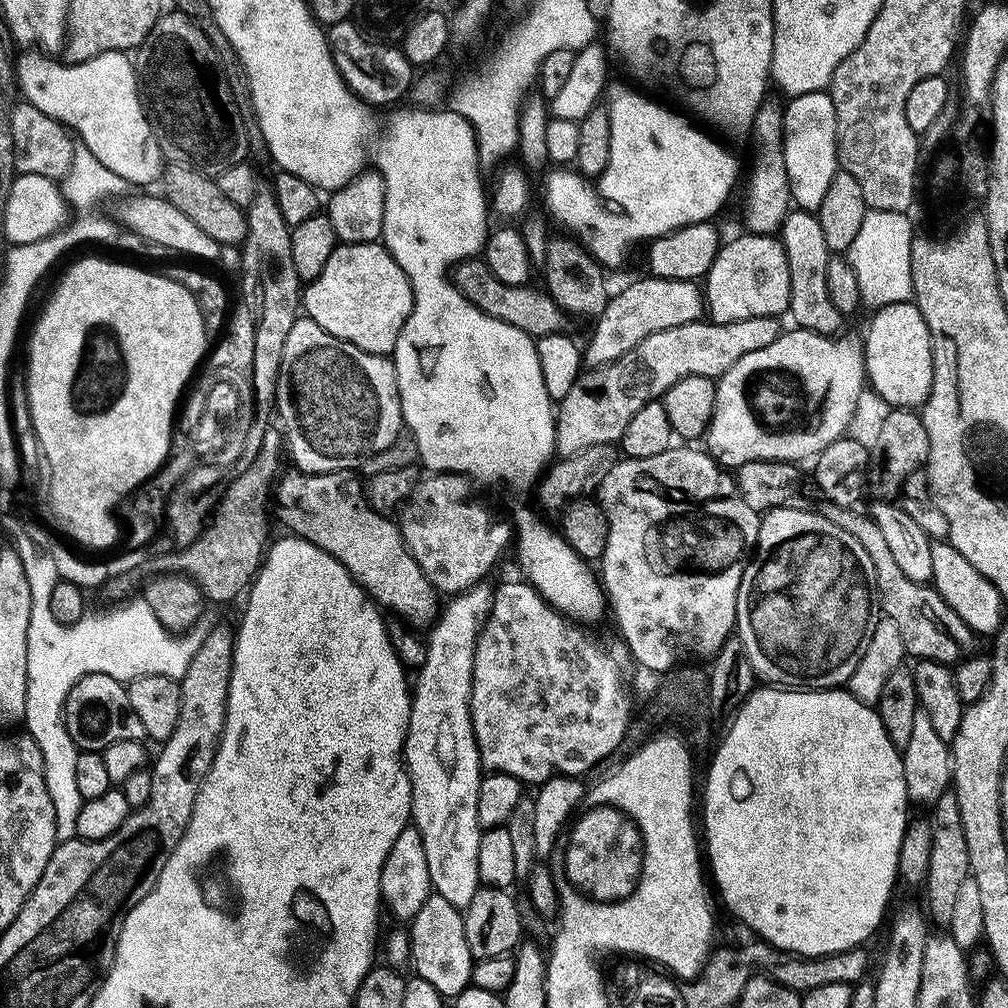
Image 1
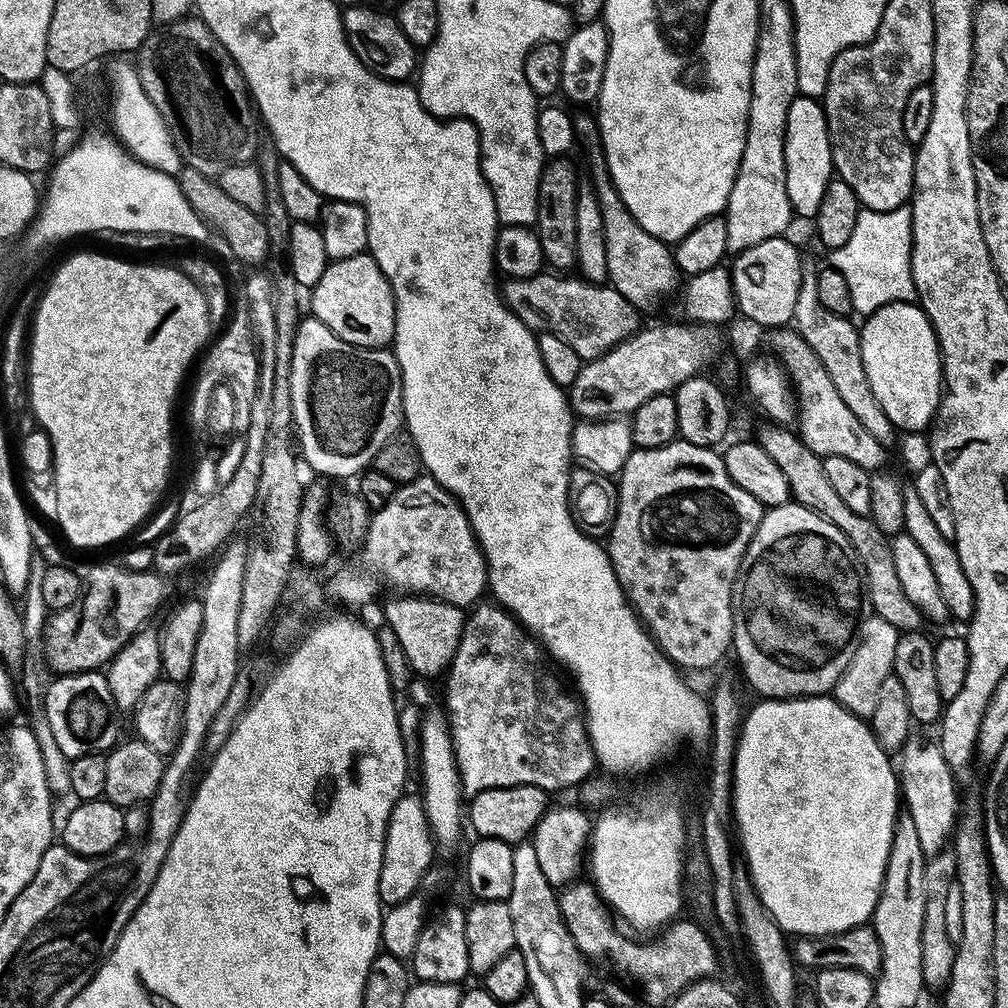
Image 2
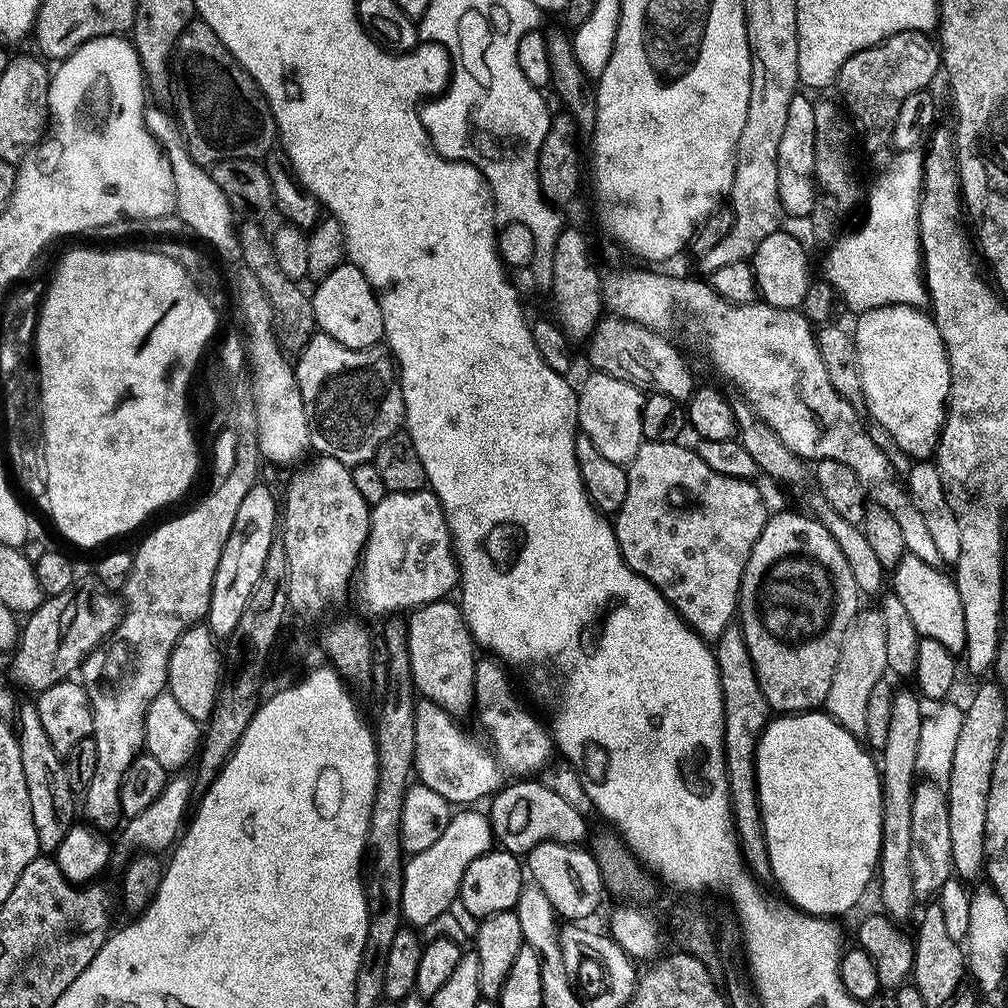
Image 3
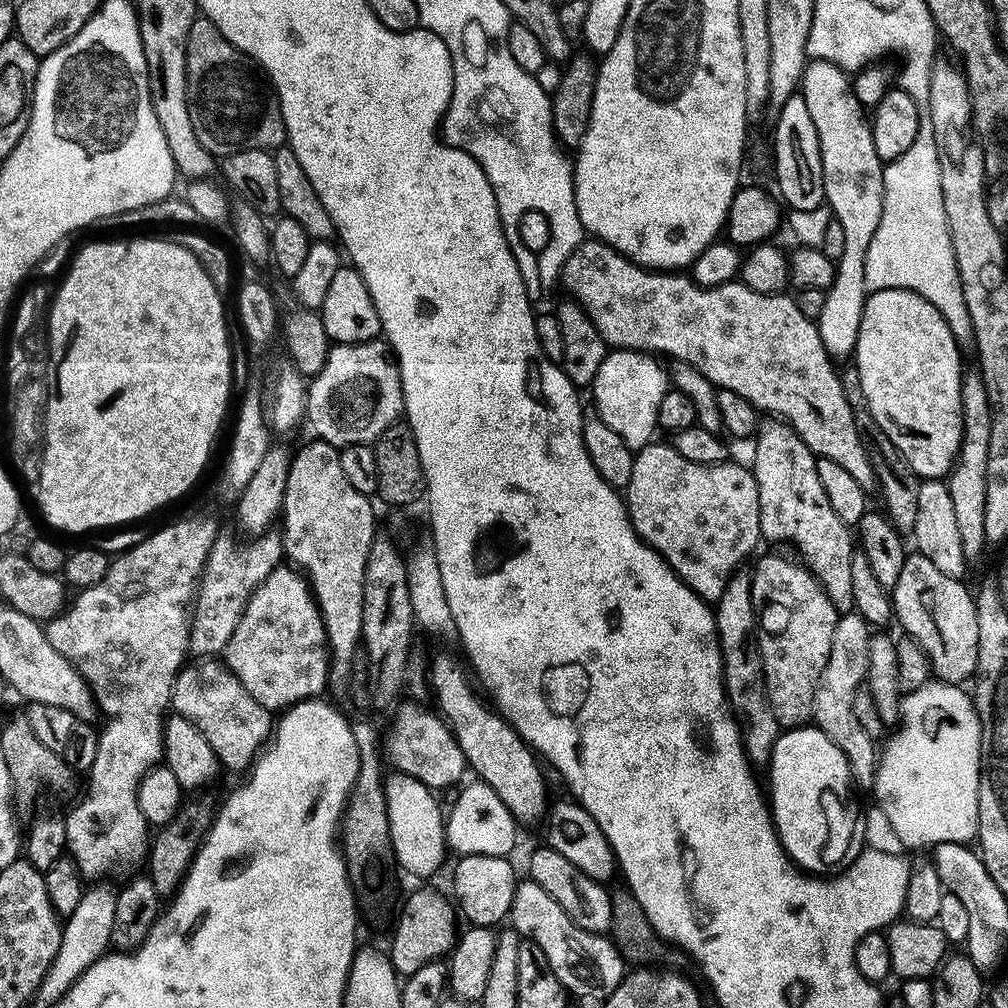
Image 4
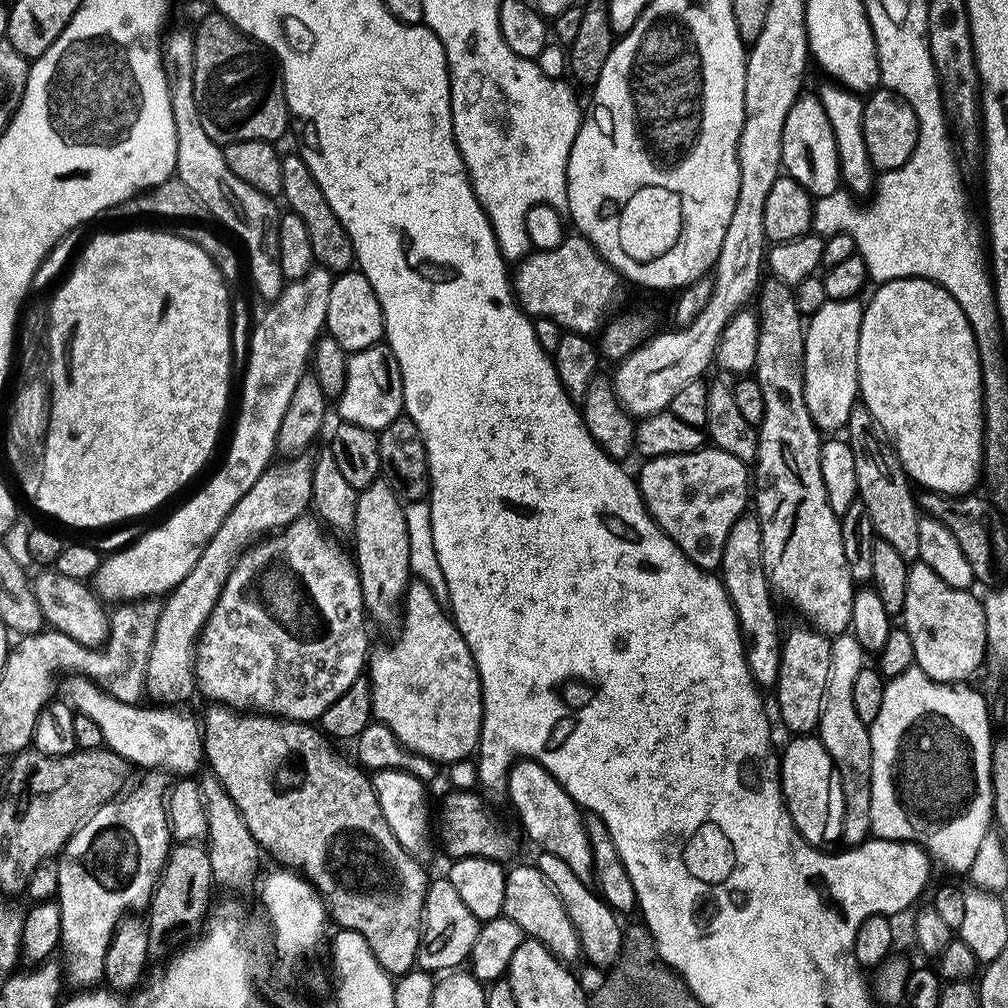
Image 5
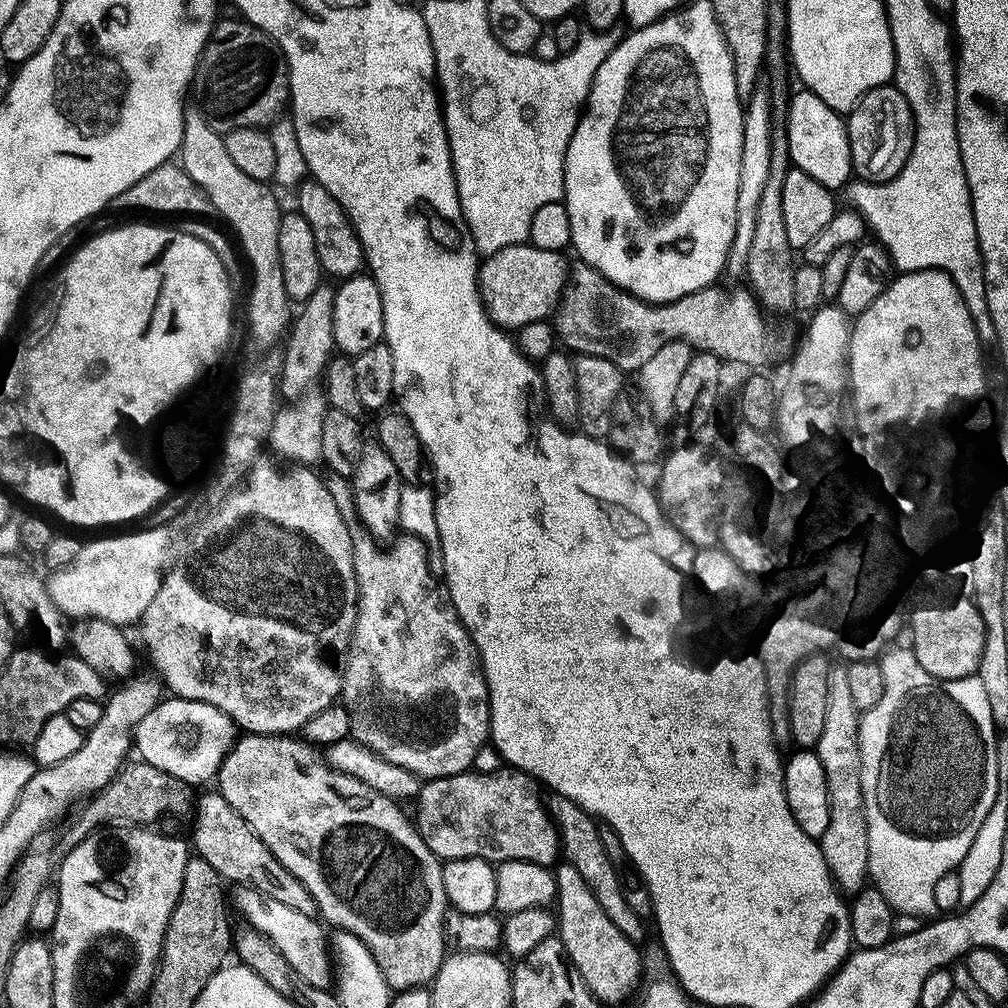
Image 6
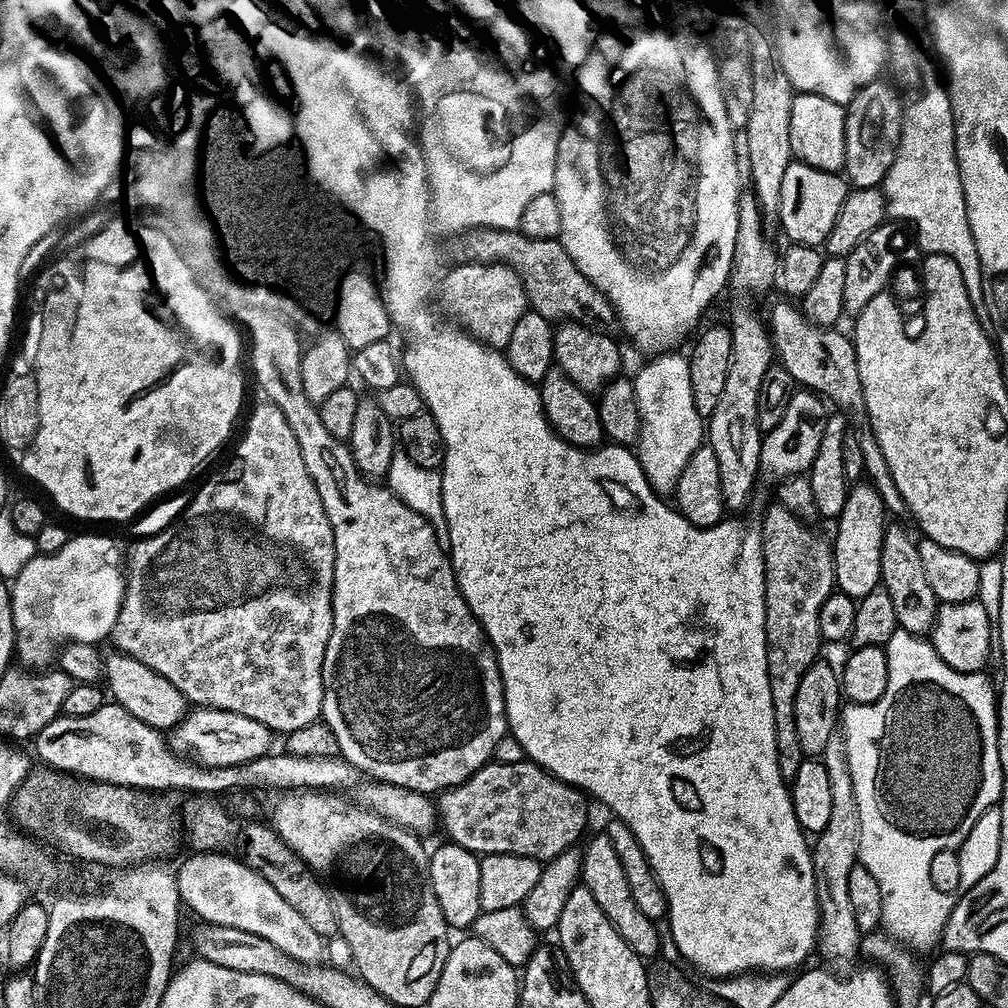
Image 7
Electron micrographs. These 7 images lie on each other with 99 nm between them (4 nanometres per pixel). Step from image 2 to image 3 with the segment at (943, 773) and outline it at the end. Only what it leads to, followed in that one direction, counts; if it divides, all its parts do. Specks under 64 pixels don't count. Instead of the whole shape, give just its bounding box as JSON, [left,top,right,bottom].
[911,782,955,904]

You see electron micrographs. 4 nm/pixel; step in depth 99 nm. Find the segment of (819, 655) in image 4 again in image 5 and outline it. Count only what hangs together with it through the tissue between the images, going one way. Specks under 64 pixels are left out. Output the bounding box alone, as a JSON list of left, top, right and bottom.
[775,635,832,738]

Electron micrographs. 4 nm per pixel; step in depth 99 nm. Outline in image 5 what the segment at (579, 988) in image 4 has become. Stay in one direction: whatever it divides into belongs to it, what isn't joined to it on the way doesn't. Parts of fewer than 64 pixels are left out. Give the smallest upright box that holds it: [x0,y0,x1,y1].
[504,867,581,962]

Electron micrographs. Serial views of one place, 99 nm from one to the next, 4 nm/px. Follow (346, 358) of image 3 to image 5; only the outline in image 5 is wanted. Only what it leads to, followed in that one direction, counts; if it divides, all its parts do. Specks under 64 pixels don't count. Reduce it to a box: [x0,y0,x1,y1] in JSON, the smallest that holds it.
[338,346,405,433]

